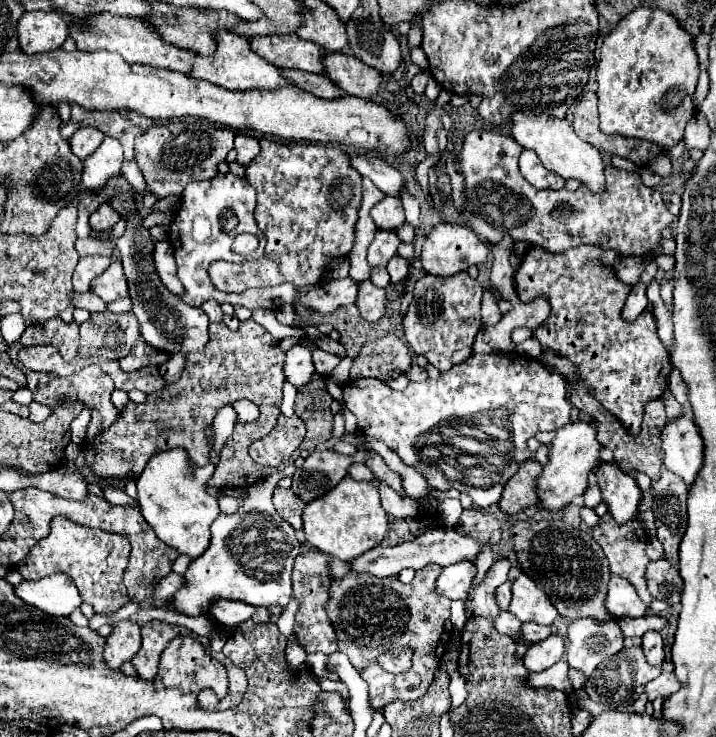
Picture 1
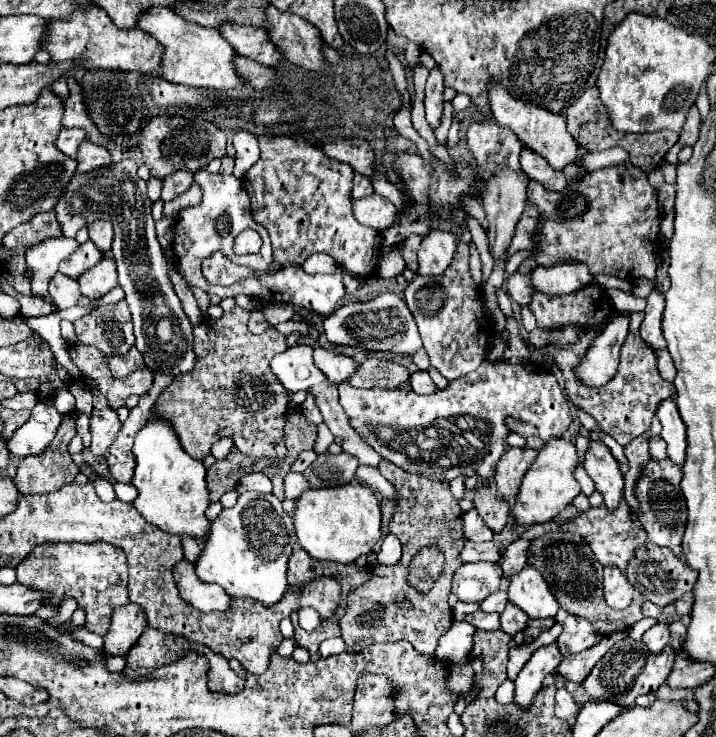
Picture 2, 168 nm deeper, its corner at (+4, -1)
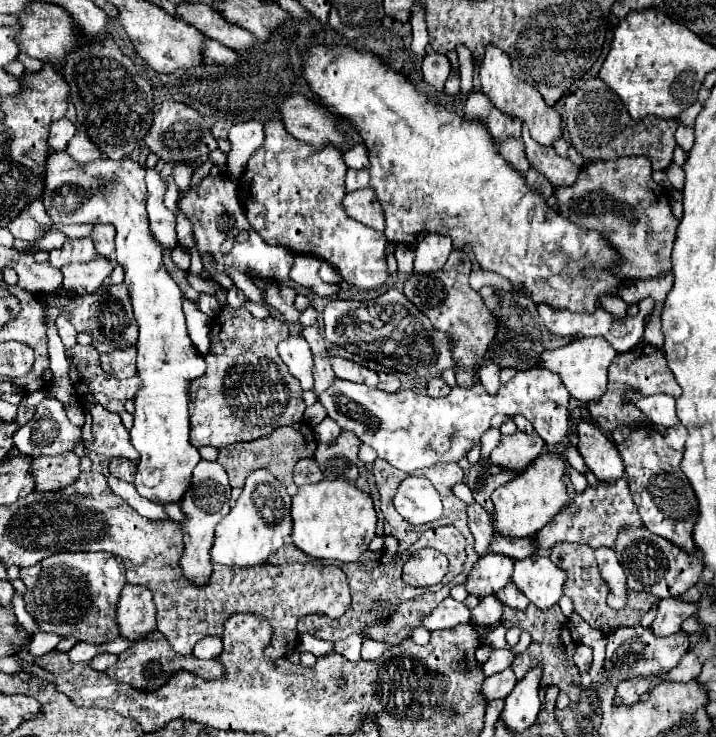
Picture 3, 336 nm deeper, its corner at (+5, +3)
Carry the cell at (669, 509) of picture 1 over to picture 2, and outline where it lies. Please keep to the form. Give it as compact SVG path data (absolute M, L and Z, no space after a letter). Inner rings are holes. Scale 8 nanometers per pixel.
M661 460L661 462L649 462L645 466L643 476L637 482L637 500L641 502L641 512L639 520L647 532L649 542L657 546L667 546L675 552L675 556L681 556L681 538L685 532L685 522L687 522L687 506L683 500L683 492L679 488L681 482L681 468L671 464L671 460Z

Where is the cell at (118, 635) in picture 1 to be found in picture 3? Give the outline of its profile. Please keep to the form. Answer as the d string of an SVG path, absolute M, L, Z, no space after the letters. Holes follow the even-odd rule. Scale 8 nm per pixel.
M126 584L118 602L118 626L122 628L122 636L130 640L138 640L152 630L156 630L156 606L152 602L152 592L146 586Z

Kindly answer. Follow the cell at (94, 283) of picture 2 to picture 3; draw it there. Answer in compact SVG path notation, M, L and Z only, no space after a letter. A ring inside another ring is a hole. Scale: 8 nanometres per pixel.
M96 256L90 262L72 262L60 268L64 288L72 294L94 294L100 284L112 274L112 264L108 258Z

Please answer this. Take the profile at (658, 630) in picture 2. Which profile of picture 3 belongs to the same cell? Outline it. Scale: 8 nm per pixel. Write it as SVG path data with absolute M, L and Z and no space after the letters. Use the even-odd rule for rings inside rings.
M664 598L658 604L658 616L650 626L656 636L670 636L680 632L680 626L686 618L696 614L698 606L694 602L684 602L682 598Z

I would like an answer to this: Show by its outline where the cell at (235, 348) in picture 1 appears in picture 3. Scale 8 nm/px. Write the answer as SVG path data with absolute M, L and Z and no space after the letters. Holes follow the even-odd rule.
M224 306L220 314L210 324L210 352L204 356L206 372L194 380L190 388L190 442L192 446L214 446L224 448L236 442L250 442L258 440L272 430L302 422L306 404L302 400L302 388L294 376L290 376L288 368L278 356L278 342L288 336L288 324L282 318L264 318L256 320L246 308L232 308Z

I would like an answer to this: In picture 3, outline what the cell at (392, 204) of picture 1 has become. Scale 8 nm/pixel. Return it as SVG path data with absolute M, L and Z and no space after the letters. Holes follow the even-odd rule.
M362 188L346 194L342 206L344 206L344 212L360 224L366 224L378 232L386 228L382 206L376 202L372 188Z

